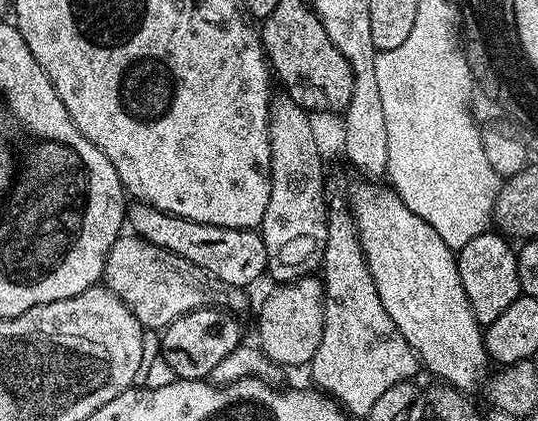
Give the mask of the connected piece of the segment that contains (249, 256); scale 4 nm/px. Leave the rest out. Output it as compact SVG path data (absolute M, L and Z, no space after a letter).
M136 201L128 204L127 223L132 234L140 239L146 239L151 245L191 261L192 266L199 265L199 269L232 287L249 289L260 275L266 274L269 266L267 245L263 245L263 237L257 229L227 229L219 225L207 225Z

